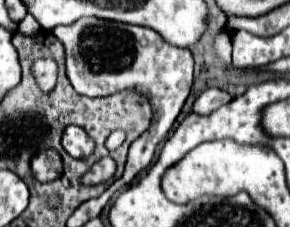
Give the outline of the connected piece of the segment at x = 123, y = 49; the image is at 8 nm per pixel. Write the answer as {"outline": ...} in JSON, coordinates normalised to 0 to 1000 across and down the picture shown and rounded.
{"outline":[[[286,75],[231,119],[190,119],[183,154],[224,207],[231,339],[272,419],[369,427],[417,401],[472,401],[521,436],[521,471],[528,471],[521,551],[479,612],[452,630],[424,780],[390,797],[341,868],[279,894],[293,903],[293,930],[328,930],[328,921],[341,930],[369,903],[369,885],[390,868],[397,841],[445,815],[472,780],[472,762],[514,736],[541,630],[569,612],[576,577],[590,568],[610,507],[624,498],[638,436],[652,427],[666,366],[666,242],[652,216],[583,198],[528,128],[362,93],[334,75]]]}

